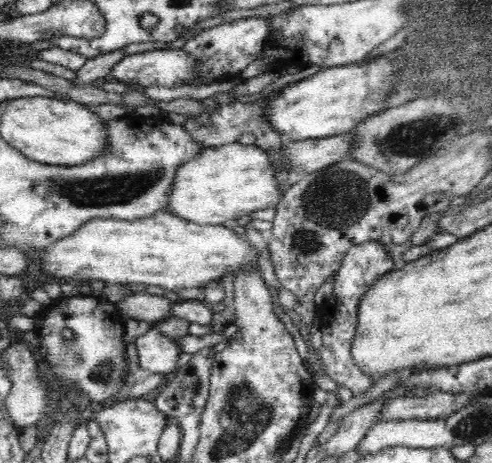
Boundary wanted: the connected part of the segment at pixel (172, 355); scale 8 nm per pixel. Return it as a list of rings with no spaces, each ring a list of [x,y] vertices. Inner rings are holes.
[[[150,327],[145,334],[137,337],[135,344],[139,353],[139,375],[170,375],[175,372],[178,367],[176,361],[183,352],[177,340],[160,333],[155,327]]]

